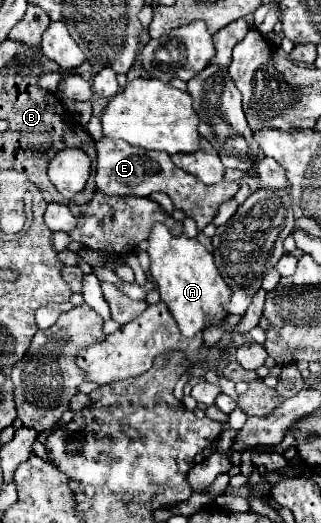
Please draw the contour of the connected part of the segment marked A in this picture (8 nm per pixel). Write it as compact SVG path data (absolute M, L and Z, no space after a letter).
M153 223L147 241L147 253L151 257L151 277L161 291L161 301L167 303L181 333L185 337L193 337L207 325L223 319L223 305L231 299L231 289L221 279L213 255L197 239L191 239L183 233L171 235L163 223Z

